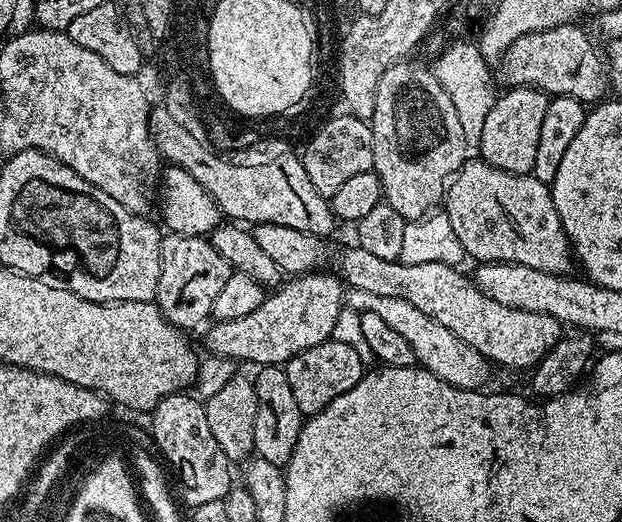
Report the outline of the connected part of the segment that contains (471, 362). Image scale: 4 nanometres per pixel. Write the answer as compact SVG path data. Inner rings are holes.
M351 288L345 294L345 306L359 314L371 311L381 316L389 328L393 328L406 343L410 343L417 364L430 371L442 382L450 383L451 386L459 389L480 389L485 386L483 384L487 381L490 368L492 368L488 359L469 344L463 343L458 335L447 330L442 323L437 323L428 315L423 314L409 300L369 294L366 291Z

